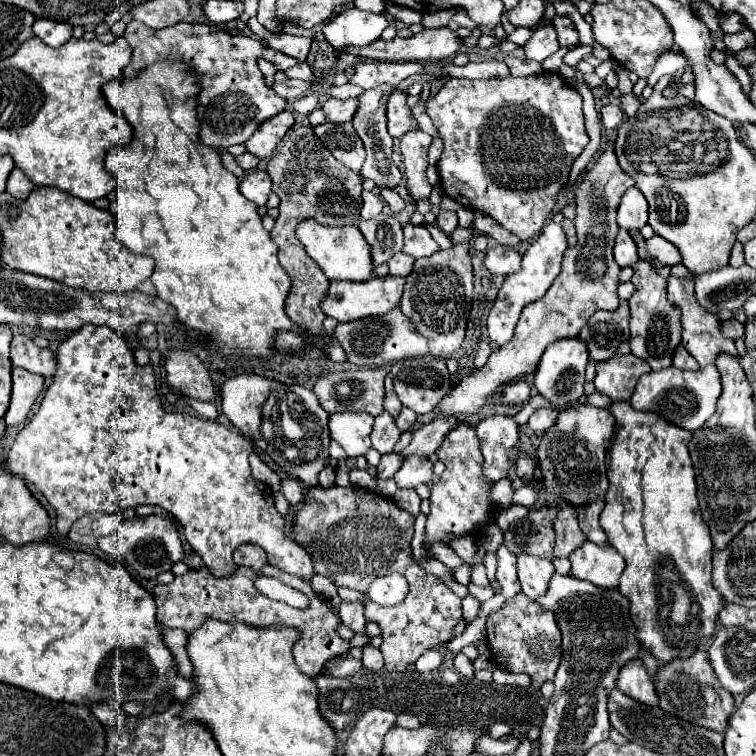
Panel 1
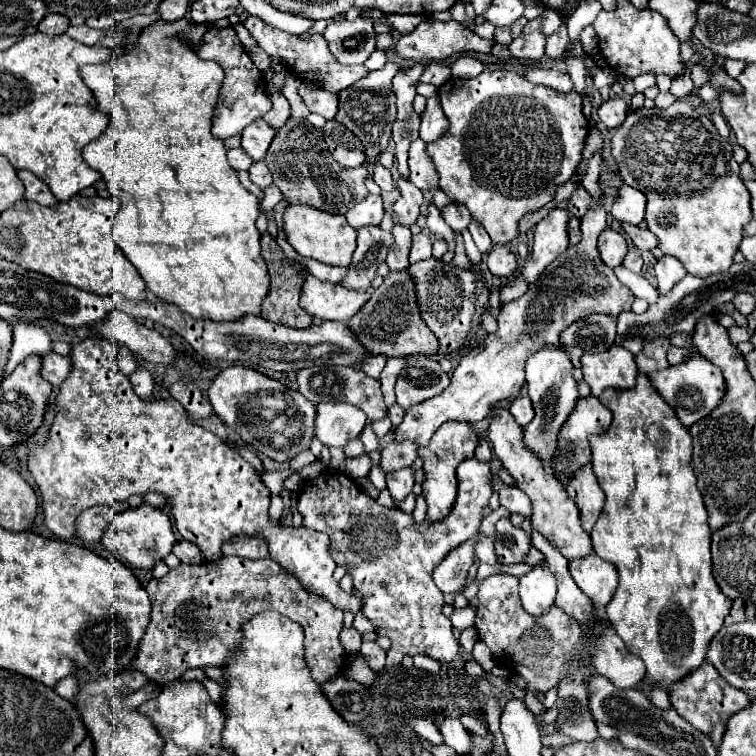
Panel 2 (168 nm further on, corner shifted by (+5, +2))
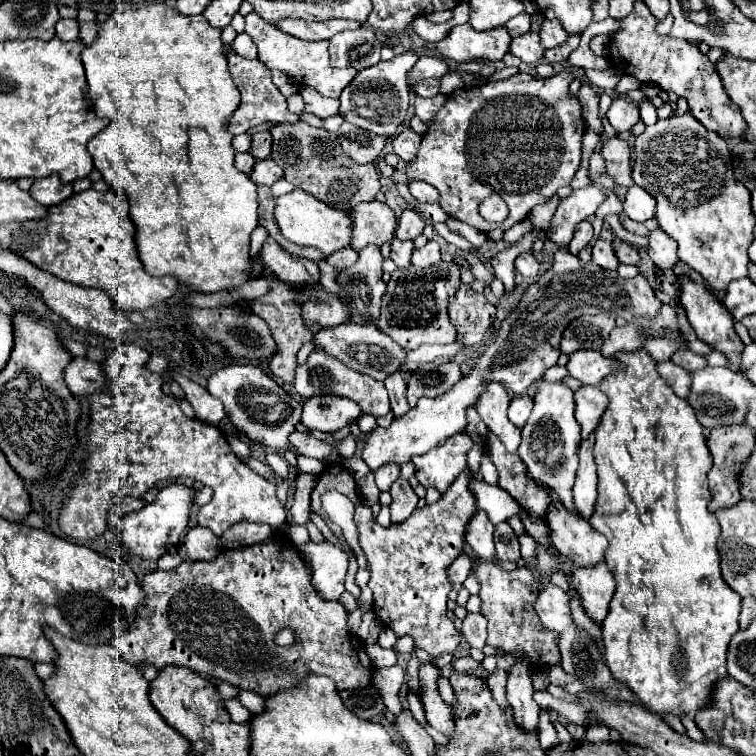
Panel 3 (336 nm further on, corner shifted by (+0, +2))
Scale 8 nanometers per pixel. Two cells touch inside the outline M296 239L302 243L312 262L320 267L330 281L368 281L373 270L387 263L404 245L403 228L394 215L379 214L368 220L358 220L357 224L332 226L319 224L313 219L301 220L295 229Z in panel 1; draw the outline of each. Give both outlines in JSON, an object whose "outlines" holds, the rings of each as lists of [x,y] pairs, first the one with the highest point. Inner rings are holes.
{"outlines":[[[[379,214],[368,220],[358,220],[356,227],[370,245],[373,267],[387,263],[404,245],[403,228],[394,215]]],[[[313,219],[301,220],[295,229],[296,239],[302,243],[312,262],[320,267],[330,281],[368,281],[373,277],[373,262],[370,258],[370,245],[366,243],[356,224],[332,226],[319,224]]]]}

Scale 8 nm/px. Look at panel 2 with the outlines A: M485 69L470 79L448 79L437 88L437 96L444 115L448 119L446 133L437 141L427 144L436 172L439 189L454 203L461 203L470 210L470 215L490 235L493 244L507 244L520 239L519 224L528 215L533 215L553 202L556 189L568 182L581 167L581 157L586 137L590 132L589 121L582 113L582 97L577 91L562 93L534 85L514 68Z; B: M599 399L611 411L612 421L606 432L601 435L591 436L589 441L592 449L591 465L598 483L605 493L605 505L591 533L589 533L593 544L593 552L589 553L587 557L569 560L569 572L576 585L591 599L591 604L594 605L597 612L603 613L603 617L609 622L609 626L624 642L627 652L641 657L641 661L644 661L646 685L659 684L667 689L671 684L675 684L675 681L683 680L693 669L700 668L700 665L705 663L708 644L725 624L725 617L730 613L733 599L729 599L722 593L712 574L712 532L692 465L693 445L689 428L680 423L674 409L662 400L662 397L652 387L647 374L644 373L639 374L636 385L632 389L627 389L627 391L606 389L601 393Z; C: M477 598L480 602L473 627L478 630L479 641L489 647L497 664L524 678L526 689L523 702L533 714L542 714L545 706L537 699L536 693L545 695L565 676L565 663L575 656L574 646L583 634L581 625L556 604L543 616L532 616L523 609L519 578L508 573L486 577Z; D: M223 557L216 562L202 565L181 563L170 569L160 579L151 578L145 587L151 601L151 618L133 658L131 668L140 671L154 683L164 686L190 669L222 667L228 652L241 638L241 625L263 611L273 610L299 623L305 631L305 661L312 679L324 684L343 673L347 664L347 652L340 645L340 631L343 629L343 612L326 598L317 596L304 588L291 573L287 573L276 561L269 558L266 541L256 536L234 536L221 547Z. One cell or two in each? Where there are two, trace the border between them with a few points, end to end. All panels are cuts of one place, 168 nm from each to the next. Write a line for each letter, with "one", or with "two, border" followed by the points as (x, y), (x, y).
A: one
B: two, border (593, 552), (608, 560), (615, 567), (618, 577), (617, 586), (603, 613)
C: one
D: two, border (223, 556), (237, 555), (253, 559), (268, 558)

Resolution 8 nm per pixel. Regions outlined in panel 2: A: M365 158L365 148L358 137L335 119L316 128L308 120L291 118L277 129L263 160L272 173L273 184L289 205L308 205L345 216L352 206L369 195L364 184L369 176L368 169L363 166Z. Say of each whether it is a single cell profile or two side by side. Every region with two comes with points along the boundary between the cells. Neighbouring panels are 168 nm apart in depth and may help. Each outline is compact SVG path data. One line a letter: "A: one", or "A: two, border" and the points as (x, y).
A: two, border (321, 128), (327, 149), (336, 161), (346, 167), (362, 166)

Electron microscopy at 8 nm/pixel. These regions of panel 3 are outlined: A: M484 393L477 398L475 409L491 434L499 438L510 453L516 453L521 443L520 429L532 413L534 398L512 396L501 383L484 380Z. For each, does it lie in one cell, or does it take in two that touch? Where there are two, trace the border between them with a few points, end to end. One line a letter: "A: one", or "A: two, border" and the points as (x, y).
A: two, border (512, 396), (507, 407), (507, 417), (519, 430)

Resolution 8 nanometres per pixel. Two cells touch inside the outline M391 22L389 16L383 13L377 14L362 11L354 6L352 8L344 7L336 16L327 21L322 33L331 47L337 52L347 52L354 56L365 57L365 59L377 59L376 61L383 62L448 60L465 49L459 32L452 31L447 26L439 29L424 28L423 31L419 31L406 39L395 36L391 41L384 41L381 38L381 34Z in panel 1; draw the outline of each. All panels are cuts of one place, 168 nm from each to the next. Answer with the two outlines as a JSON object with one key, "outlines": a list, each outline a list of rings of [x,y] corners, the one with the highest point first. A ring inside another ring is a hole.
{"outlines":[[[[344,7],[336,16],[327,21],[322,33],[335,51],[348,46],[368,46],[377,42],[391,23],[383,13],[362,11],[356,7]]],[[[447,26],[440,27],[439,29],[424,28],[423,31],[419,31],[406,39],[395,36],[391,41],[384,41],[383,38],[380,38],[377,39],[377,42],[371,43],[368,46],[345,47],[342,49],[342,52],[383,62],[432,62],[452,59],[458,52],[463,51],[465,47],[461,39],[459,32],[452,31]]]]}

